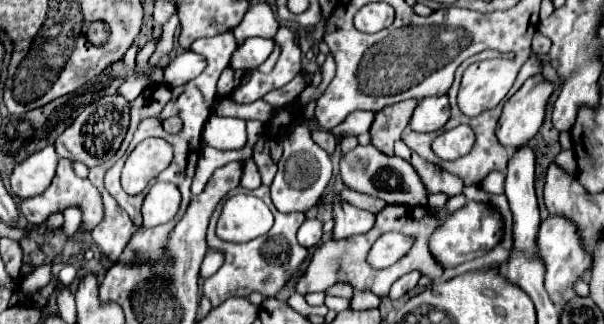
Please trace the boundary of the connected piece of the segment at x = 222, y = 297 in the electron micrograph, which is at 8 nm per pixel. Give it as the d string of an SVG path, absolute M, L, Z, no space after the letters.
M221 206L215 208L215 212L209 220L207 244L211 248L221 250L225 260L223 260L223 266L217 270L217 274L203 282L203 294L211 300L213 308L223 304L227 300L227 296L249 296L251 292L261 292L265 298L275 296L307 256L307 250L297 242L297 236L295 236L299 226L305 220L305 214L301 214L301 212L293 212L293 214L273 212L275 224L265 236L259 236L259 238L245 242L245 244L233 244L233 242L223 242L223 240L215 238L217 236L215 224L217 224L219 212L221 212Z

